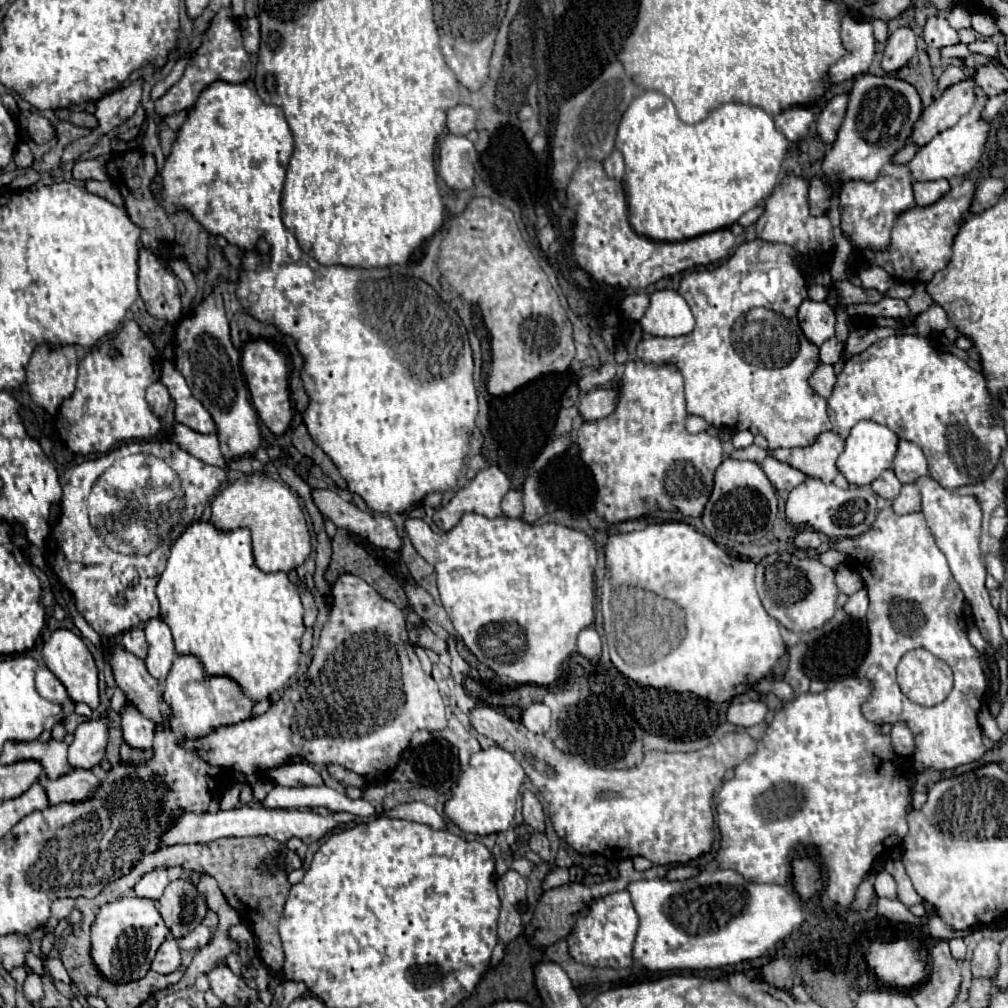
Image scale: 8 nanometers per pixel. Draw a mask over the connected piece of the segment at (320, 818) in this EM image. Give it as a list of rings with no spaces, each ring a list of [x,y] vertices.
[[[245,805],[235,807],[231,811],[217,811],[217,813],[181,813],[167,831],[163,831],[163,837],[159,839],[161,845],[179,845],[179,843],[209,843],[221,837],[261,837],[269,835],[281,843],[289,841],[291,837],[301,839],[303,843],[315,843],[323,839],[325,835],[333,833],[335,829],[355,821],[351,813],[331,813],[331,815],[319,815],[313,811],[297,811],[297,809],[267,809],[261,805]]]

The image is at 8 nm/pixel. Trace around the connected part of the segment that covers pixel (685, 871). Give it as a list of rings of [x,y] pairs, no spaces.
[[[675,867],[675,869],[671,869],[669,873],[667,873],[667,879],[689,879],[689,877],[693,877],[693,875],[697,875],[699,873],[699,869],[697,867]]]

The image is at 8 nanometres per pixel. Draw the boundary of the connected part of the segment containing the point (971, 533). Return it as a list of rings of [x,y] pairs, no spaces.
[[[929,475],[927,477],[921,477],[917,479],[915,483],[921,491],[921,497],[923,497],[923,515],[927,519],[927,525],[939,545],[939,549],[945,553],[947,561],[949,561],[949,567],[951,567],[951,573],[955,577],[955,581],[961,585],[963,593],[965,593],[965,599],[969,601],[969,605],[973,607],[973,617],[975,617],[975,625],[979,627],[981,635],[993,643],[993,647],[997,649],[997,655],[999,655],[999,649],[1001,649],[1001,643],[1003,643],[1003,635],[1001,635],[1001,627],[999,627],[999,619],[997,619],[997,609],[991,607],[989,603],[989,593],[985,589],[985,565],[981,563],[981,549],[979,549],[979,535],[981,535],[981,519],[983,519],[983,511],[981,511],[981,505],[979,501],[973,497],[973,495],[959,495],[955,491],[949,491],[949,489],[943,489],[935,479],[931,479]]]

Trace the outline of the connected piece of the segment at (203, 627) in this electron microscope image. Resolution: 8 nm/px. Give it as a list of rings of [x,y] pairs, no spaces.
[[[211,521],[191,523],[171,547],[167,567],[157,583],[157,597],[161,603],[161,619],[173,633],[175,651],[179,655],[197,655],[207,675],[229,675],[253,701],[269,697],[295,675],[301,657],[299,641],[305,631],[301,595],[285,573],[269,575],[255,565],[249,529],[223,531]]]

